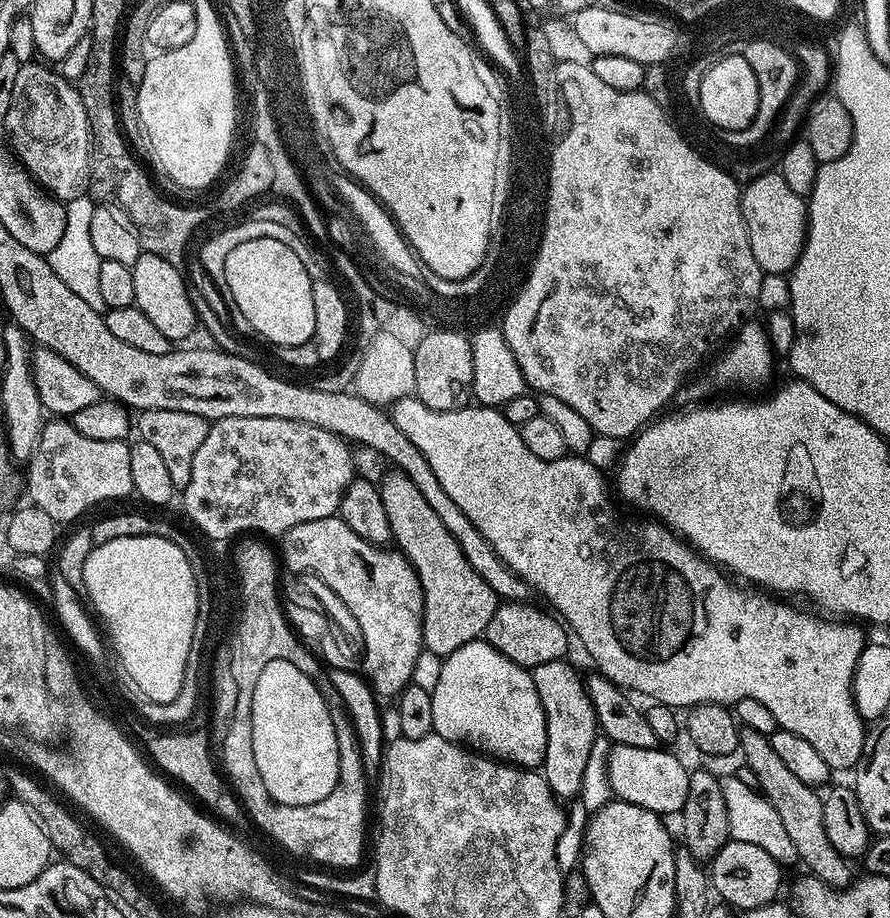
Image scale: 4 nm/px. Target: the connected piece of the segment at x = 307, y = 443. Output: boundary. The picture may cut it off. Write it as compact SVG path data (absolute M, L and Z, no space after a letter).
M231 416L209 423L206 438L198 446L198 454L194 454L190 482L182 490L184 512L212 540L248 533L280 538L302 522L337 515L340 499L353 479L349 445L330 434L330 430L318 430L318 426L306 426L306 422L290 422L286 418Z

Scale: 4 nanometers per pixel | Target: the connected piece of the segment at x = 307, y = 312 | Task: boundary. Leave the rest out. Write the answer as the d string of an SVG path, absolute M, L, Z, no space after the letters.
M270 242L243 244L237 249L232 260L228 260L228 284L232 284L232 292L236 292L236 300L240 300L239 308L244 308L244 316L264 332L264 336L272 336L272 340L280 340L280 344L300 344L308 332L312 332L312 302L314 296L308 296L308 276L304 276L304 268L300 268L300 260L287 252L283 246L274 246Z

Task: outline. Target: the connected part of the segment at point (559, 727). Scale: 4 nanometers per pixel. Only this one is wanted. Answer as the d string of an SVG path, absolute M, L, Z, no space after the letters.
M567 659L542 662L542 666L531 669L534 690L538 690L546 714L546 754L542 775L560 802L575 801L579 797L586 758L590 758L590 750L598 739L594 706L584 688L584 680L568 663Z

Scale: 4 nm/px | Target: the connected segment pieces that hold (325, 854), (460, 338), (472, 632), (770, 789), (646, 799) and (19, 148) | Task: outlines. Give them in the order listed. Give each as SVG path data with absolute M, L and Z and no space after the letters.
M328 692L328 697L324 699L326 706L330 710L330 718L334 722L334 730L338 738L338 758L340 759L339 782L322 798L322 802L314 802L310 806L286 806L275 800L273 804L264 802L266 798L256 796L254 802L250 804L248 815L251 823L268 834L274 841L278 842L286 851L296 855L310 858L320 864L320 866L334 870L352 870L358 865L364 852L364 815L368 812L368 779L369 773L366 771L360 753L360 743L356 737L356 731L352 729L352 720L348 717L348 711L344 708L342 698L337 692Z
M428 330L414 344L414 393L430 410L449 412L469 407L473 399L474 358L472 341L460 330Z
M388 470L378 487L382 506L386 506L386 518L390 522L395 547L412 563L422 586L424 648L432 651L436 658L443 658L458 650L458 646L481 639L498 607L494 590L478 578L478 570L466 562L466 554L462 554L458 542L454 542L454 534L442 526L438 514L434 514L418 486L414 486L404 472Z
M743 727L740 731L739 751L743 756L743 763L756 774L757 787L761 795L765 796L774 806L782 826L786 829L786 834L794 841L797 861L801 865L804 863L808 867L805 869L811 875L826 882L831 888L848 887L854 879L854 873L852 873L851 866L848 865L851 863L845 856L838 854L838 850L834 850L834 846L830 846L830 838L826 838L826 826L822 813L824 809L823 797L814 793L817 791L811 785L802 783L786 768L782 758L774 753L769 737Z
M612 744L608 753L608 781L613 797L655 812L661 818L680 814L686 806L689 769L672 753L659 748Z
M44 62L20 65L18 79L14 81L14 102L10 102L10 114L6 114L2 128L8 131L7 143L33 180L57 200L67 202L89 195L88 183L92 177L92 135L79 87L61 76L59 71L52 69L51 72L47 67L51 68Z

